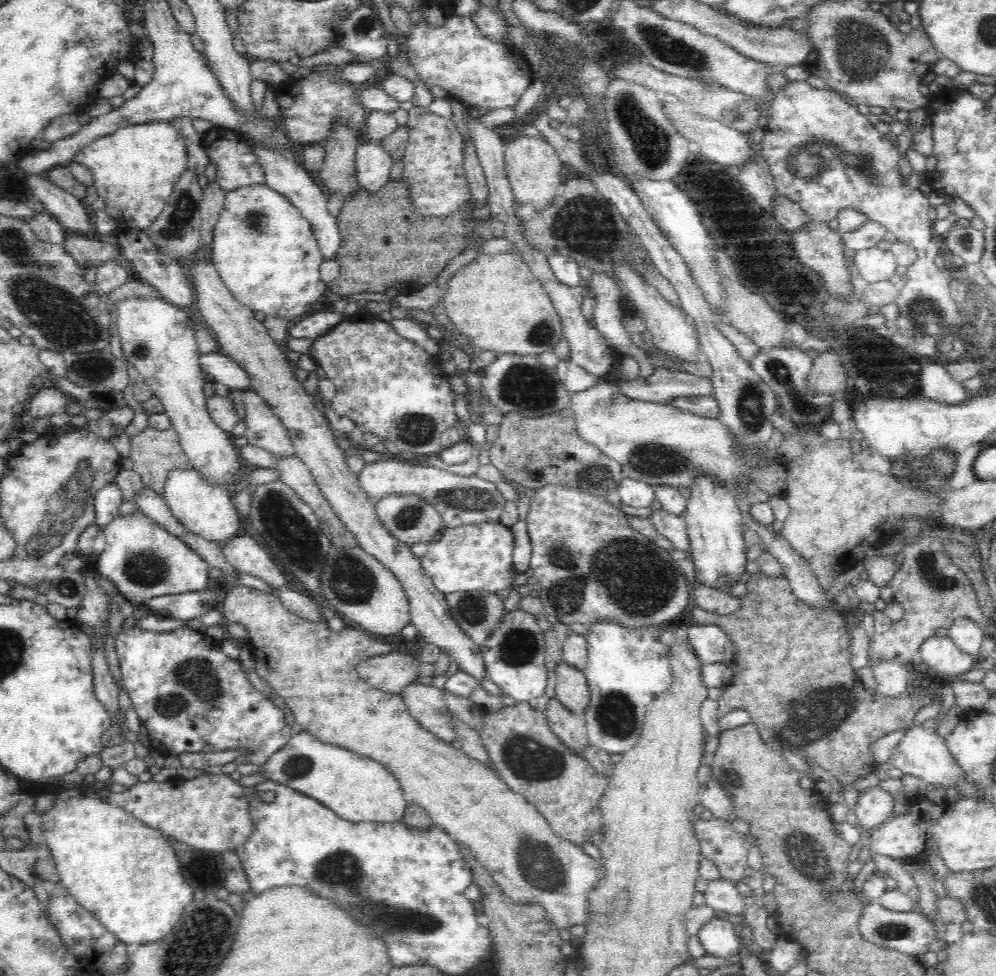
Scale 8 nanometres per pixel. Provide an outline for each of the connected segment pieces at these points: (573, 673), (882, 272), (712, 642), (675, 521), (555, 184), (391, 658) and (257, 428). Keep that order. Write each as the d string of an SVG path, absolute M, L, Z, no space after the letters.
M564 661L556 666L555 699L572 714L584 713L590 702L590 689L584 673Z
M876 246L865 248L853 255L856 256L855 272L859 272L858 274L866 282L880 282L894 276L896 264L894 264L894 255L889 249L882 250Z
M716 625L688 627L689 644L701 666L723 662L724 646L729 641L727 634Z
M664 509L652 511L649 519L652 521L656 532L660 536L666 537L670 544L674 545L676 550L683 550L687 554L686 558L691 560L691 552L689 552L689 538L686 532L686 523L684 517L680 515L670 514Z
M514 134L510 139L505 139L504 164L513 197L520 205L532 206L537 213L552 204L560 194L563 186L560 179L562 162L554 147L544 138Z
M403 647L386 655L358 662L356 671L358 678L365 680L372 688L400 695L419 676L419 662L418 656L411 653L411 648Z
M253 390L242 391L246 408L245 437L247 444L264 448L274 456L287 457L295 454L288 429L278 416L266 405L266 402Z

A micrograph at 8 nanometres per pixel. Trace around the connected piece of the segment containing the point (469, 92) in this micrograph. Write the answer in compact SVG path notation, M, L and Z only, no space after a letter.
M449 13L445 23L439 27L433 27L423 20L416 24L411 23L406 44L409 64L418 73L420 80L428 86L444 88L448 96L453 96L462 104L480 106L488 111L516 106L520 96L533 82L533 71L524 53L512 42L494 42L486 38L471 18Z

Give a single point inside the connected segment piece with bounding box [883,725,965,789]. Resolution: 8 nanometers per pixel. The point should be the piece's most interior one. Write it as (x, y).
(923, 754)

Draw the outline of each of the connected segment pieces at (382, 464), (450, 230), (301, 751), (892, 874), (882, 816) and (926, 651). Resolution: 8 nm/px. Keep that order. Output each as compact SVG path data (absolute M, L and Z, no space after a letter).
M396 455L383 458L380 462L366 464L357 476L360 489L376 502L383 496L394 493L414 494L424 499L440 513L444 529L478 524L478 522L500 521L500 514L507 501L494 483L482 480L476 475L464 477L432 466L415 466L407 464L406 460Z
M390 179L380 190L368 193L359 186L354 194L346 201L339 215L337 225L341 236L341 245L335 256L335 261L340 265L339 275L328 284L328 292L340 297L349 297L360 292L384 292L388 288L395 288L400 295L408 295L424 288L430 280L436 276L455 256L462 254L468 242L468 234L476 228L476 220L469 219L472 208L476 207L476 201L471 196L469 203L459 211L452 214L438 216L424 216L412 207L410 191L404 180L394 181Z
M307 732L294 734L263 764L268 778L317 800L354 824L403 822L408 808L400 783L385 766L357 752L323 743Z
M869 844L863 851L863 858L873 860L875 869L884 873L893 887L900 889L903 894L912 899L912 910L919 910L917 902L919 901L920 891L914 884L911 874L904 870L903 862L886 856L873 856L869 852Z
M879 785L870 787L858 797L854 813L862 827L876 830L896 816L893 796Z
M930 636L920 647L921 664L941 676L958 677L972 670L980 657L960 651L950 637Z

